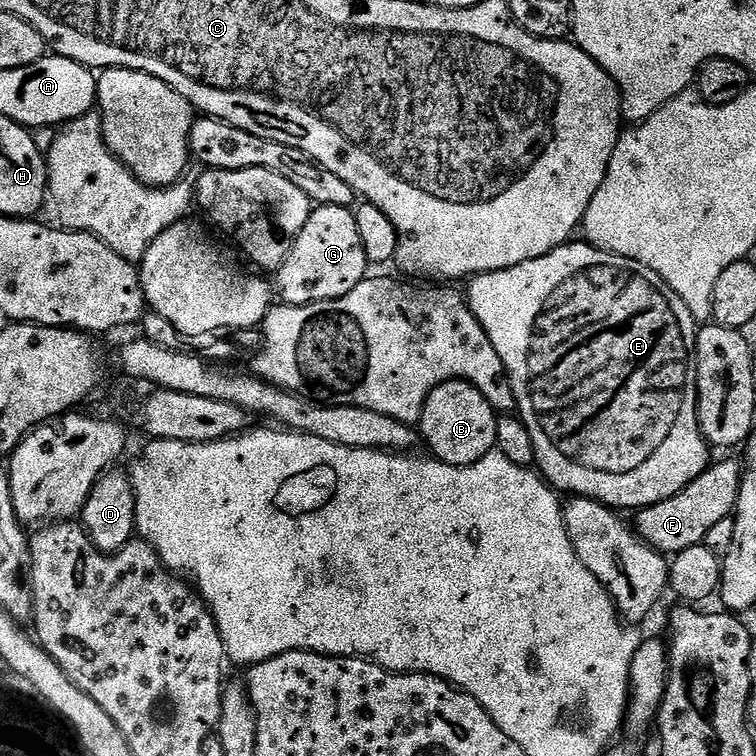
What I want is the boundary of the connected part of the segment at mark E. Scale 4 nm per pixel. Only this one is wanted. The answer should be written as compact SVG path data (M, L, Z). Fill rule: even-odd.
M587 242L576 243L562 244L544 256L513 268L471 277L466 299L490 342L494 342L494 350L498 350L498 358L502 358L504 369L508 371L508 380L516 399L516 412L524 421L526 430L530 430L530 438L534 438L535 467L539 475L557 493L585 496L613 510L649 508L658 502L666 502L666 498L674 498L674 494L690 486L690 482L694 482L694 478L701 476L710 466L710 445L702 434L696 413L694 357L698 321L690 314L686 302L682 302L682 298L678 298L678 294L674 294L674 290L670 290L667 282L654 274L654 270L642 266L642 262L603 252Z

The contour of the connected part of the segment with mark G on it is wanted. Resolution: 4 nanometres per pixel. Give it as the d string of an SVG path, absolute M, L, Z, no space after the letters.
M321 204L313 207L310 218L306 218L306 226L302 226L302 234L294 242L286 262L275 273L274 284L278 296L286 304L313 304L342 298L342 294L350 294L354 286L358 286L369 275L370 265L366 258L366 250L362 250L362 237L358 234L356 213L352 208Z

